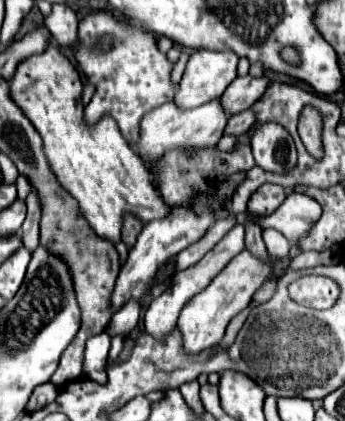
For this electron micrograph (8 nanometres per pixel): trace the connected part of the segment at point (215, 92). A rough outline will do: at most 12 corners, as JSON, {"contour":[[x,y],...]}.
{"contour":[[192,51],[174,103],[220,99],[236,79],[234,51]]}

